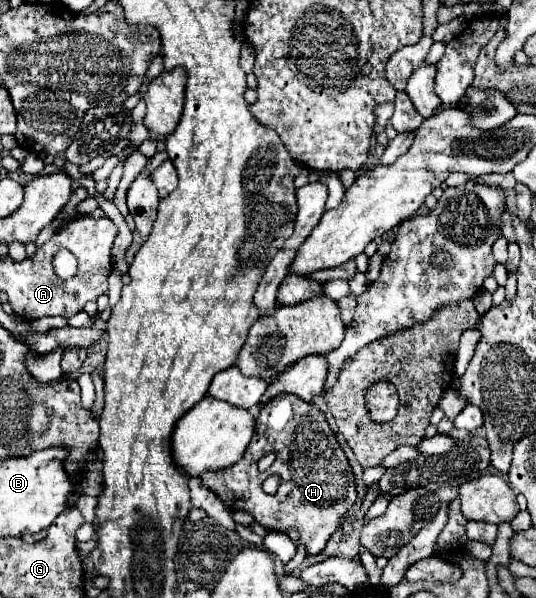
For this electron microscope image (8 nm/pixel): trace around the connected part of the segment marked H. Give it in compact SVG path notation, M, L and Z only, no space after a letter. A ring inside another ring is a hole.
M282 393L278 399L272 399L260 409L256 431L244 457L234 463L234 467L228 467L222 473L204 473L200 479L202 485L214 491L228 509L250 511L256 523L264 527L274 531L296 527L308 549L308 555L316 555L324 549L326 541L342 525L348 509L356 499L354 473L336 437L332 437L324 413L316 405L304 403L296 395L286 393ZM276 409L282 409L282 413L276 415ZM268 451L274 451L278 455L276 463L270 467L270 473L276 473L280 477L280 491L276 495L262 491L266 473L258 471L258 459Z

